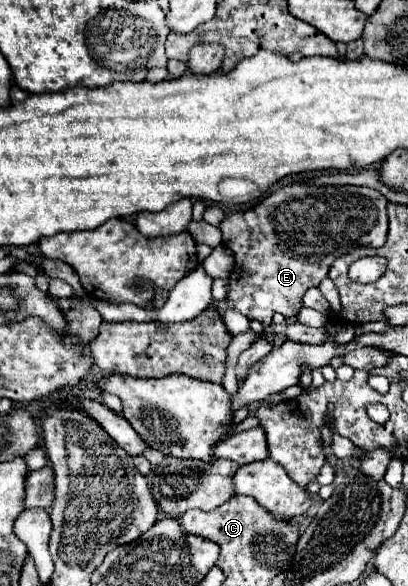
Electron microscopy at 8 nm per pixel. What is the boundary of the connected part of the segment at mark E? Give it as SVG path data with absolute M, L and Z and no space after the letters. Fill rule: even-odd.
M292 183L272 191L256 207L228 215L220 223L220 231L224 235L222 245L232 251L235 263L228 279L228 295L224 305L264 325L272 323L274 311L282 313L284 317L298 315L302 309L304 293L310 287L316 287L328 275L334 259L350 253L360 245L382 247L388 233L386 205L386 197L368 187L312 187L306 183Z

